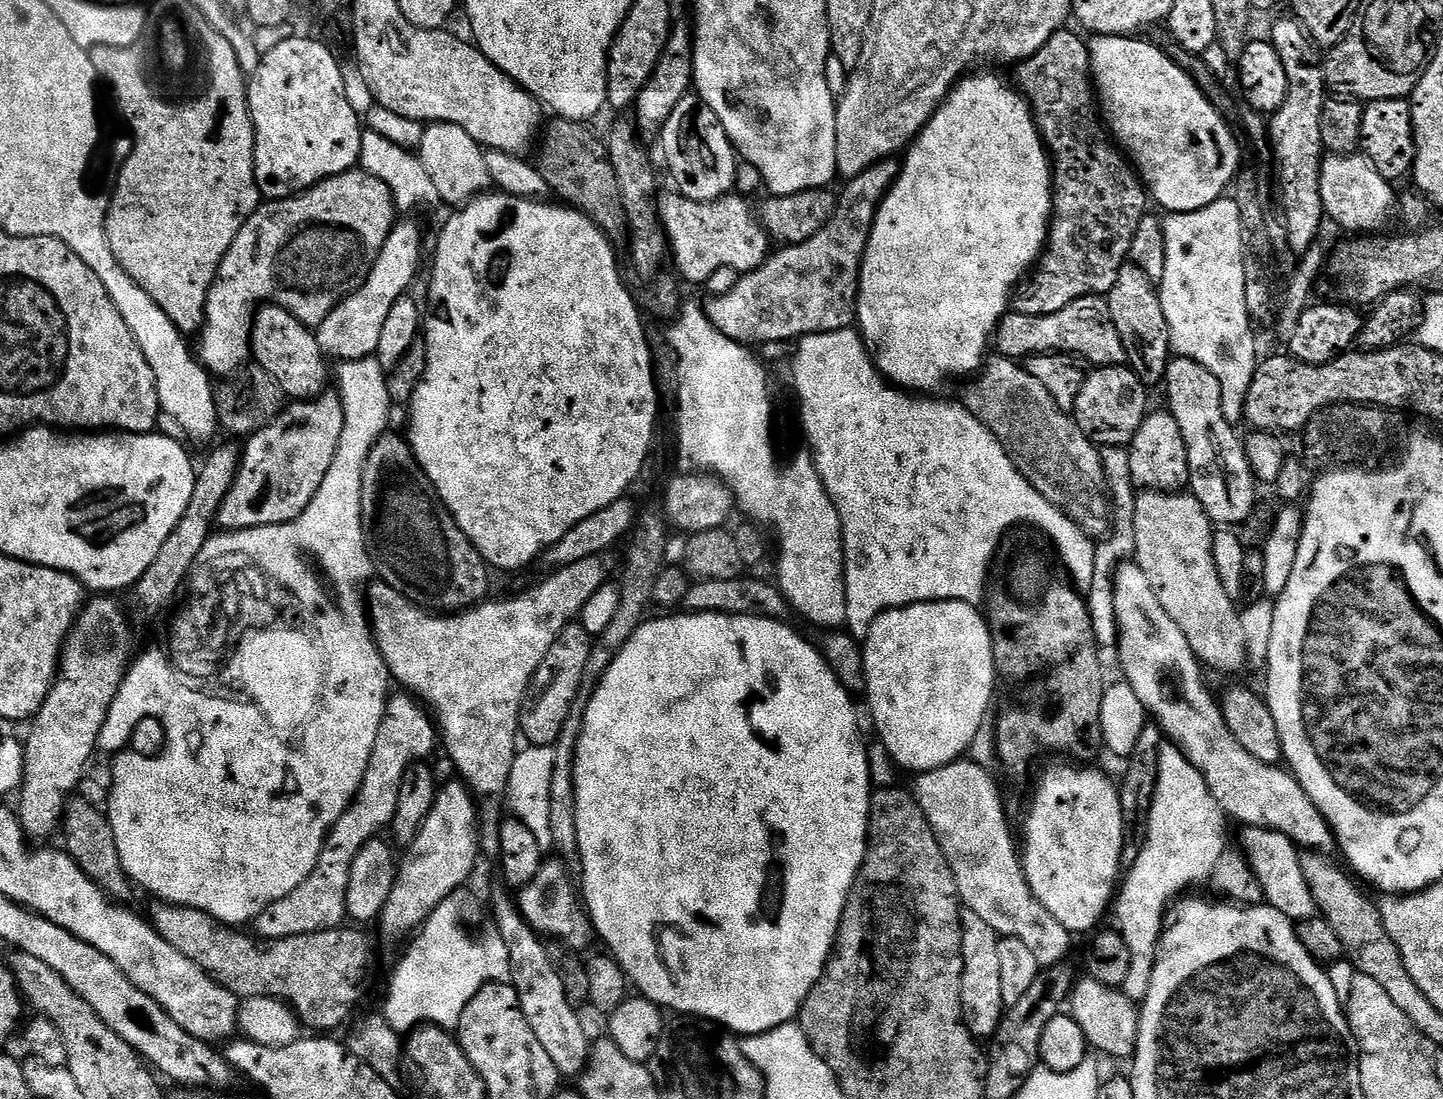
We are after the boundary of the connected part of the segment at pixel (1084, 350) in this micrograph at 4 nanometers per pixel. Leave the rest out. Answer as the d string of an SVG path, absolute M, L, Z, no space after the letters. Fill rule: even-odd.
M1083 296L1070 302L1070 306L1062 306L1058 314L1031 316L1009 311L996 330L994 348L1007 360L1017 362L1030 356L1044 356L1048 352L1063 352L1089 365L1105 368L1111 364L1124 364L1128 358L1122 338L1118 338L1114 318L1110 318L1110 306L1104 296Z

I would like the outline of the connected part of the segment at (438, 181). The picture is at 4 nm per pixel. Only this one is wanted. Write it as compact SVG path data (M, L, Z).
M429 123L422 131L422 142L418 155L422 166L426 166L426 174L430 174L430 182L434 182L434 190L441 201L452 206L463 206L469 200L487 193L492 179L490 170L486 170L485 149L462 126L453 124Z

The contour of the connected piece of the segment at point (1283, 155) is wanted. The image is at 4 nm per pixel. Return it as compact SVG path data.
M1285 14L1281 20L1272 24L1272 36L1270 42L1274 50L1278 50L1278 58L1282 58L1282 67L1286 70L1286 102L1278 106L1276 112L1271 113L1268 120L1268 135L1270 137L1270 149L1276 159L1276 180L1280 183L1280 208L1284 211L1284 232L1288 235L1288 244L1296 251L1303 254L1312 244L1317 243L1320 232L1320 223L1325 223L1326 213L1322 194L1320 193L1320 165L1326 149L1322 138L1322 106L1329 99L1328 83L1324 81L1322 67L1322 52L1317 45L1313 44L1311 36L1304 30L1304 25L1291 15Z

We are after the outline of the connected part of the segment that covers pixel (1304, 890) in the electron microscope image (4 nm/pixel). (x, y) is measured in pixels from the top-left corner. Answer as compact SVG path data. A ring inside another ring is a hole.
M1245 827L1243 831L1238 844L1258 882L1262 882L1264 900L1268 907L1277 908L1286 919L1293 922L1308 920L1317 915L1314 894L1310 894L1310 886L1306 886L1306 877L1302 874L1301 849L1286 834L1272 832L1269 828Z

